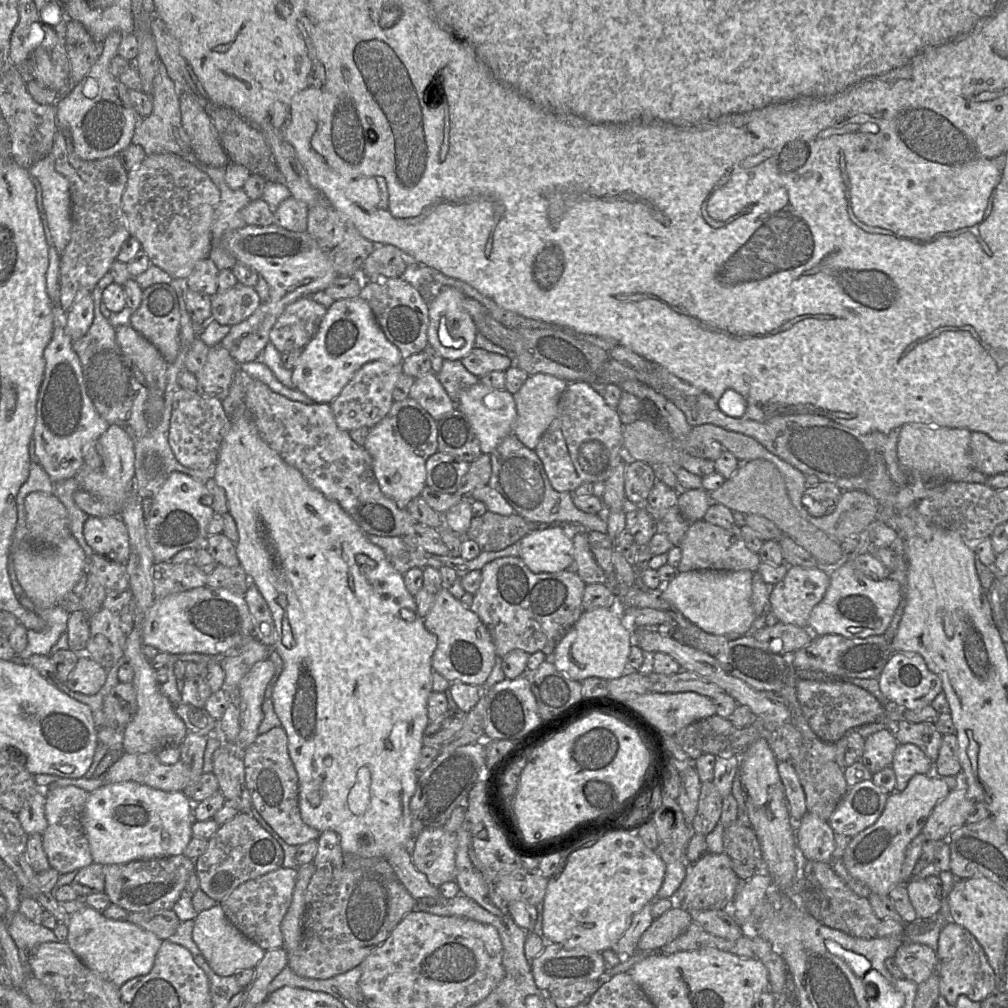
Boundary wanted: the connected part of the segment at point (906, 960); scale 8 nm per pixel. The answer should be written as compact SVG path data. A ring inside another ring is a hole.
M903 942L894 959L904 974L904 978L917 985L925 982L937 972L938 959L935 950L924 944Z

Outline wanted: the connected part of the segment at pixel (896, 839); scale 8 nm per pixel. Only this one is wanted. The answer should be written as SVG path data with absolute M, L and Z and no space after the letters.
M916 774L901 791L889 794L884 810L877 821L852 837L842 856L848 872L856 879L865 883L873 892L888 895L889 892L901 883L901 868L905 859L905 851L911 841L922 831L926 820L936 804L945 798L950 788L940 778L931 774Z

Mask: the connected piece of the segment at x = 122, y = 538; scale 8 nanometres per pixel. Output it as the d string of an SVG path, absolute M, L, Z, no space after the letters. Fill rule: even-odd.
M89 516L83 533L94 553L120 564L127 563L130 541L127 527L120 516Z

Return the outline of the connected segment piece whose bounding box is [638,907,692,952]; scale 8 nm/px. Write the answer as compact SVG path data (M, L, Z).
M673 907L653 920L638 942L638 951L659 952L663 946L684 933L691 922L689 911L685 908Z

